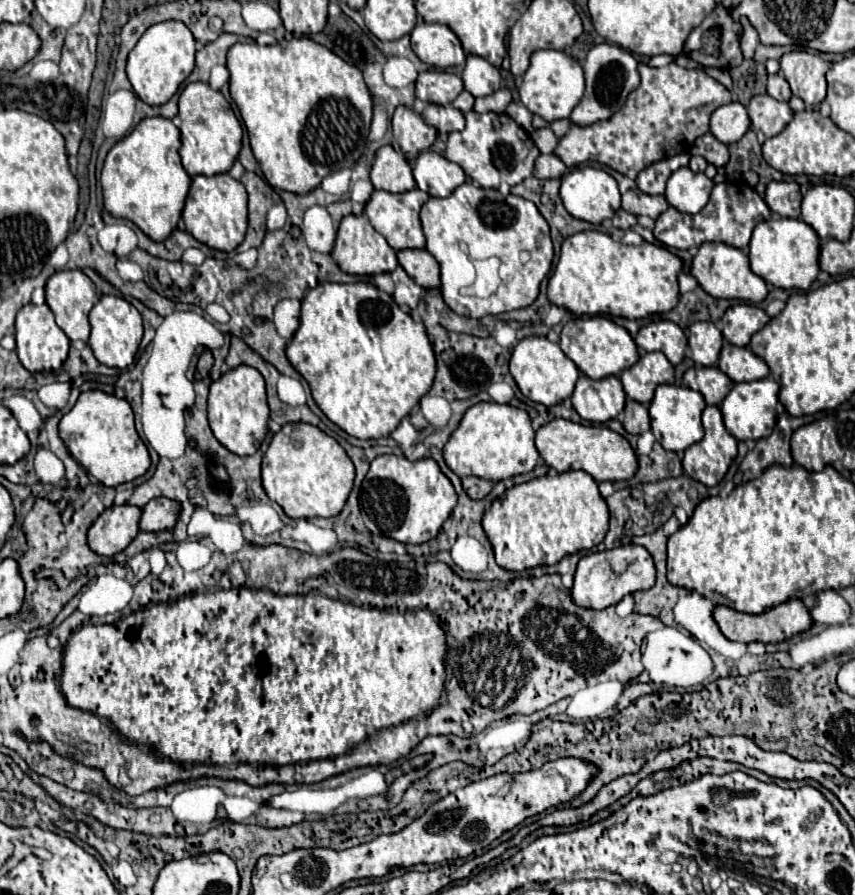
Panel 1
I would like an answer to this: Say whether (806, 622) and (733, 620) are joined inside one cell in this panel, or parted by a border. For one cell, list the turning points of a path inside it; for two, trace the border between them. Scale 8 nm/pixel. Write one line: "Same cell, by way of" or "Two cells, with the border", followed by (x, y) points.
Same cell, by way of (770, 621)

